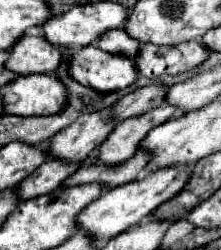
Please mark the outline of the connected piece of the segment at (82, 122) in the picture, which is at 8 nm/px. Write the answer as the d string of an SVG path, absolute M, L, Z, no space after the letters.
M107 110L85 112L49 140L49 156L73 162L85 160L105 142L113 126L115 122Z

